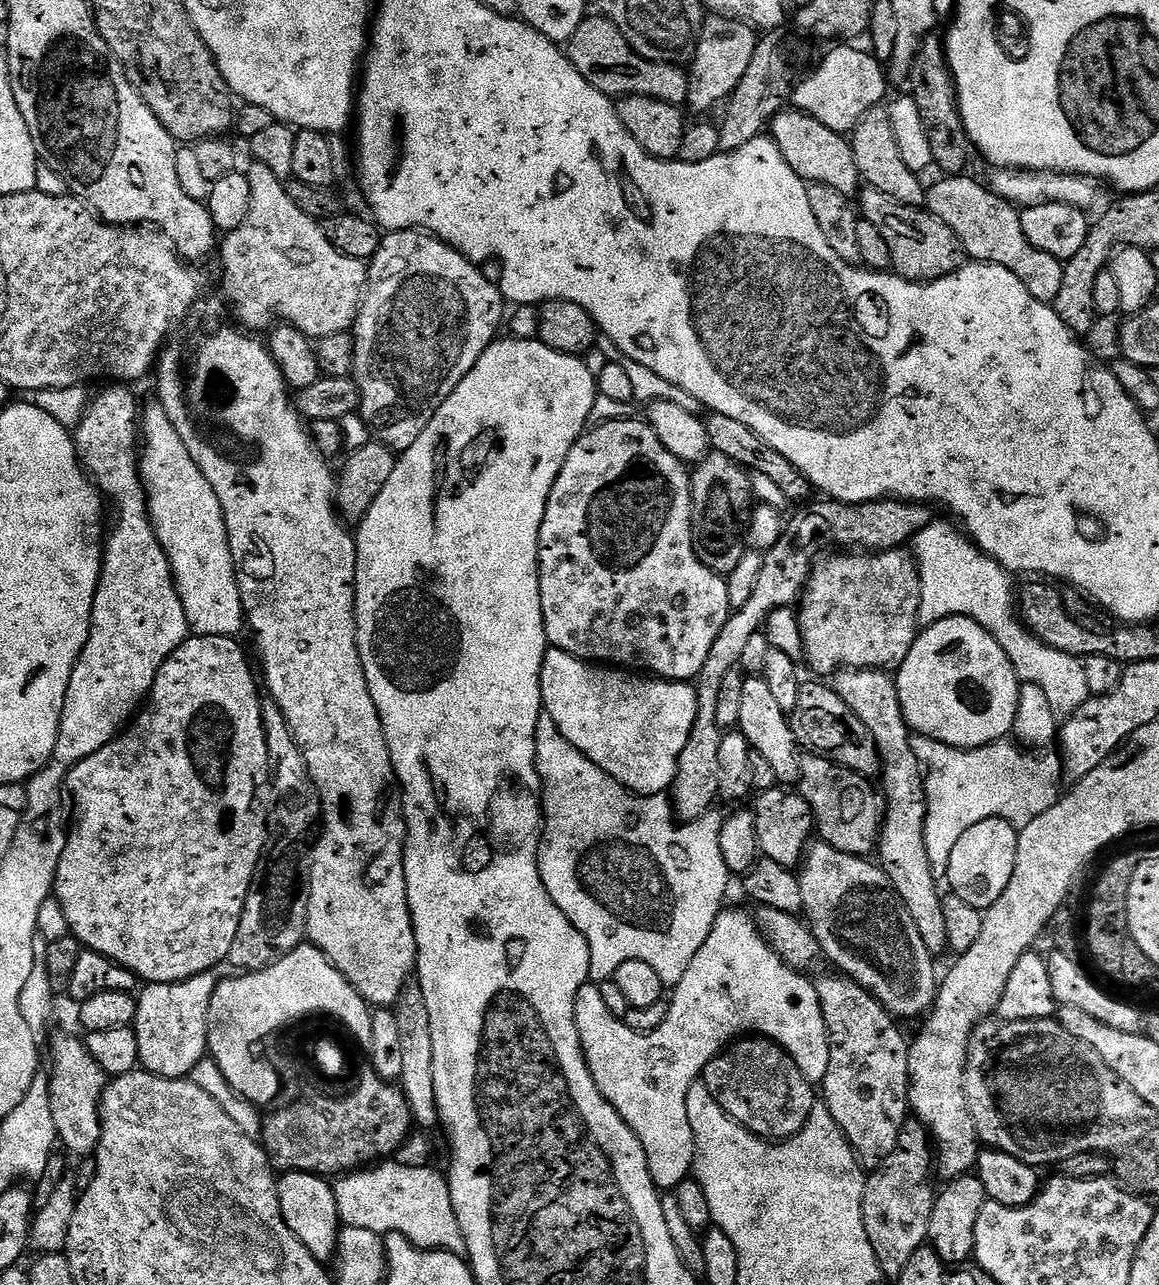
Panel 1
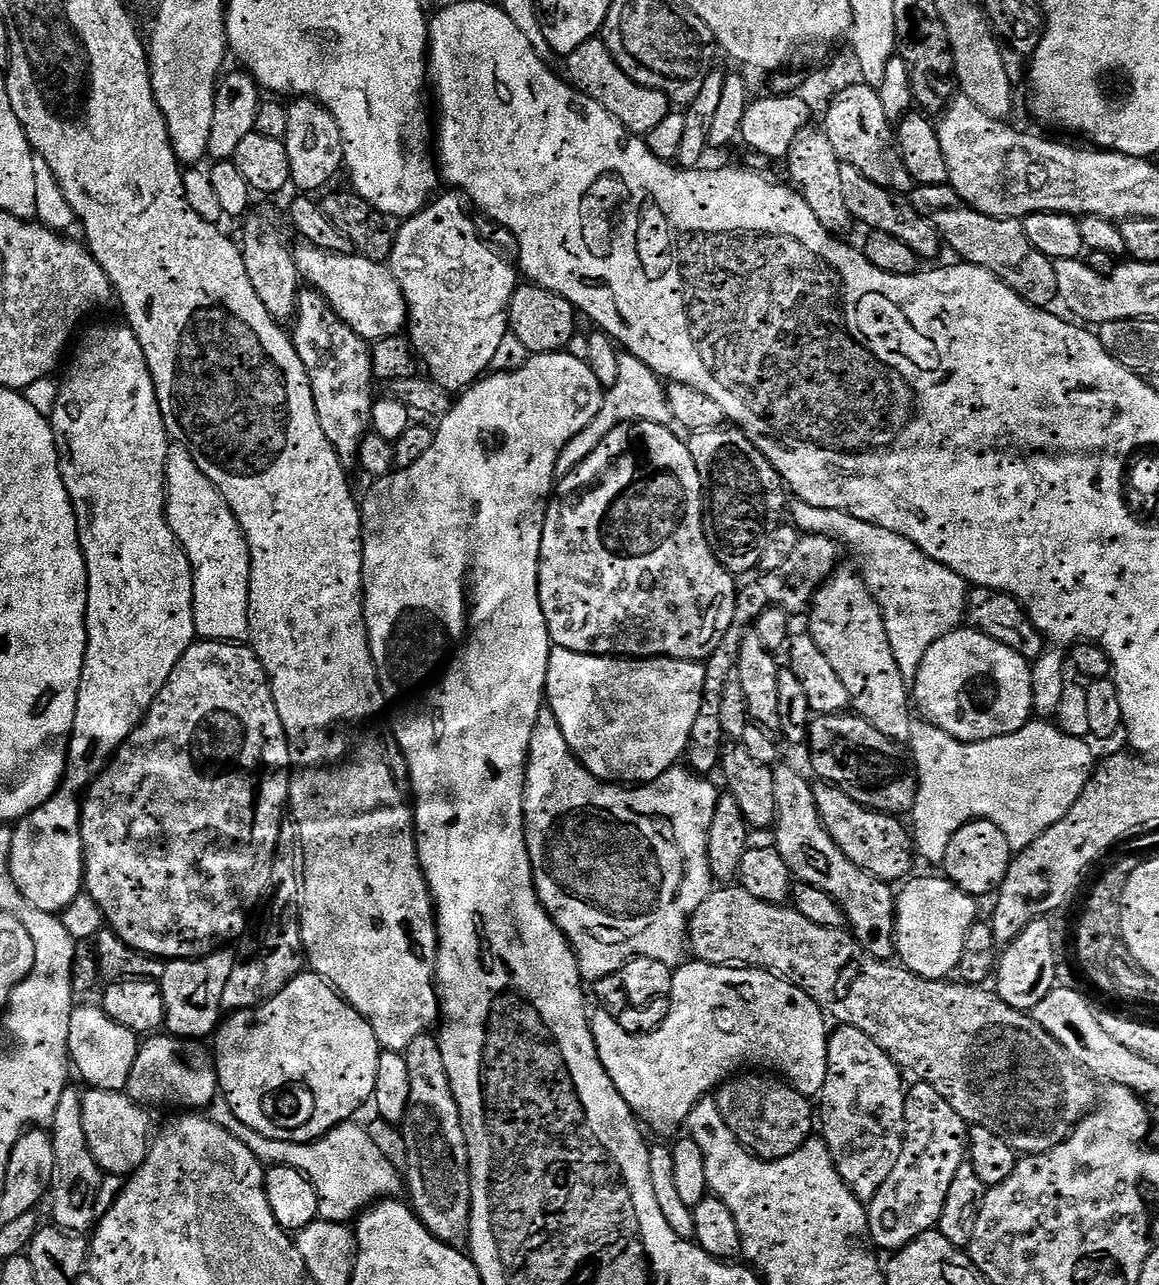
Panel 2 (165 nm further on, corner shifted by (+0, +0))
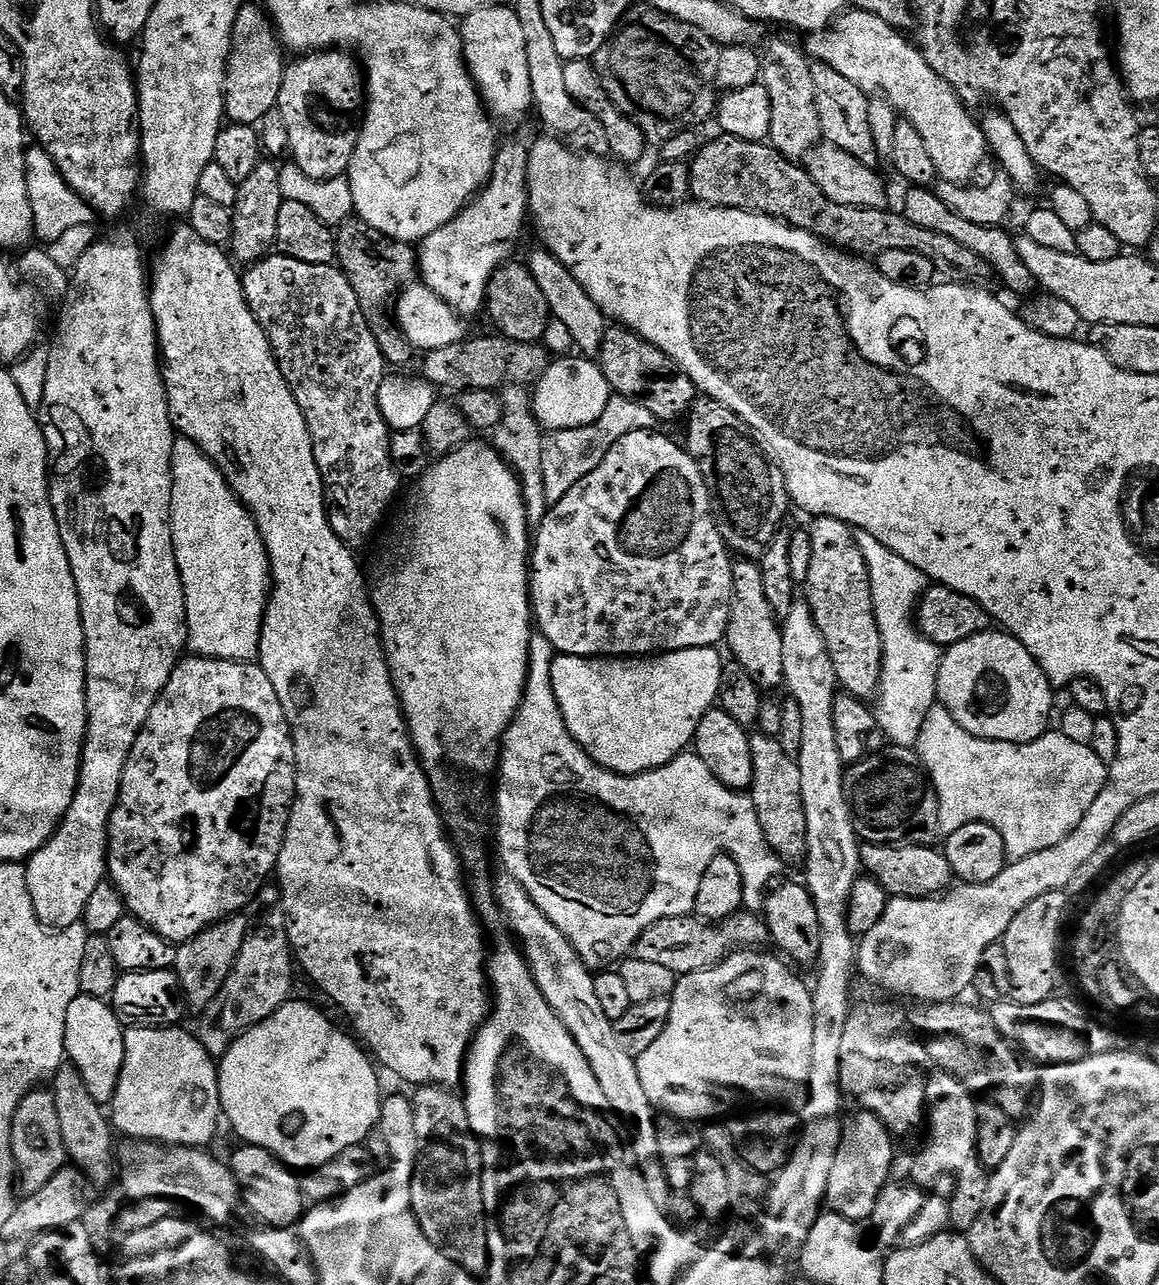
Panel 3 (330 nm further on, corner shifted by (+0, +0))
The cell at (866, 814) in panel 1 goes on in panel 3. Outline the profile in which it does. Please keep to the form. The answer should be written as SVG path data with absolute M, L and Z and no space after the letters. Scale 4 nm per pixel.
M864 842L860 846L860 862L863 871L874 877L888 891L889 897L926 898L927 896L938 896L947 892L954 884L950 862L945 858L943 851L932 846L923 844L869 844Z

